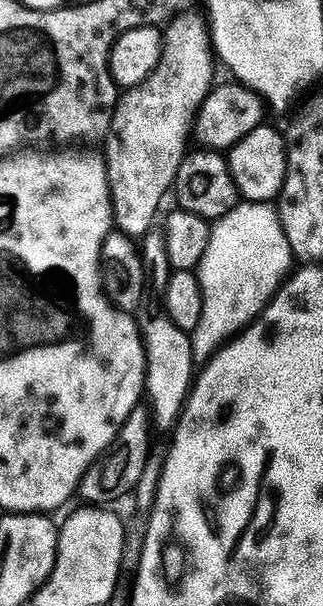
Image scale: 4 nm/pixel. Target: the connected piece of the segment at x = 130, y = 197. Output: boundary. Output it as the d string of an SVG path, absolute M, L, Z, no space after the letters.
M194 16L182 17L179 21L170 23L168 28L163 34L163 44L166 50L165 58L166 62L162 67L162 70L150 81L147 85L143 87L133 88L128 91L129 94L120 99L119 109L115 114L115 136L110 137L107 142L107 147L109 146L109 158L104 159L105 169L109 172L109 191L113 197L113 221L115 223L116 229L127 235L129 238L134 240L144 239L145 235L150 233L154 229L153 226L157 222L157 213L161 210L161 205L165 202L165 197L170 197L171 191L174 189L177 173L181 167L181 163L185 161L187 157L187 149L185 150L185 141L191 138L191 131L194 129L197 114L201 110L201 106L207 100L210 90L214 89L215 81L213 82L213 62L215 63L215 51L211 45L211 31L204 21L201 22Z

